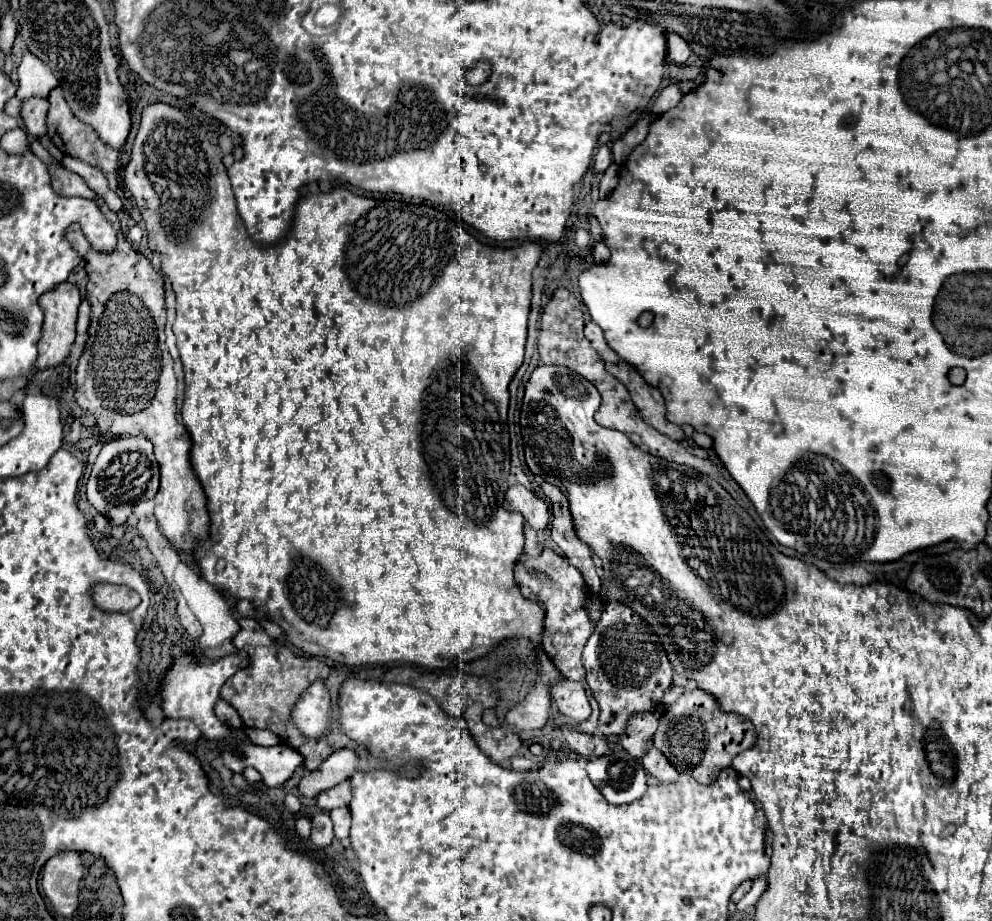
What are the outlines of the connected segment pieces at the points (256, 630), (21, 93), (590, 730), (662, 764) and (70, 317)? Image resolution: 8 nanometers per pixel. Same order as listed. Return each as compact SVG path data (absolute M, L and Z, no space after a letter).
M239 618L239 626L241 626L241 632L233 638L233 644L237 650L245 650L249 654L249 666L238 670L223 684L221 688L221 698L225 698L225 702L229 702L241 716L243 720L243 726L249 726L249 728L259 728L271 730L275 732L279 738L299 738L299 730L293 726L291 722L291 710L293 710L293 704L301 698L301 694L313 684L313 660L311 658L305 658L305 656L295 656L289 648L277 644L275 640L271 640L267 636L267 632L259 626L257 620L253 618Z
M23 52L23 60L19 64L19 88L17 98L47 98L53 88L57 88L57 78L49 70L47 64L37 60L31 52Z
M589 693L589 700L591 700L589 702L591 703L591 706L593 706L593 716L581 724L581 730L587 732L587 734L595 734L595 731L597 732L599 720L599 706L592 693Z
M653 746L651 750L643 756L641 760L643 768L647 770L649 776L653 776L657 782L661 784L669 784L669 782L677 782L679 772L669 764L669 760L665 760L665 756L661 756L661 752L657 752Z
M69 282L59 284L55 290L45 292L39 298L39 306L41 306L43 314L45 314L45 322L43 322L43 336L39 340L39 358L35 362L33 374L41 372L41 370L47 370L47 368L55 368L55 366L63 364L65 358L69 356L71 344L75 340L75 324L77 324L77 308L79 308L79 304L81 304L79 290L77 290L77 286L73 286Z

